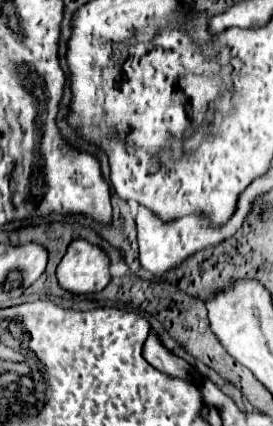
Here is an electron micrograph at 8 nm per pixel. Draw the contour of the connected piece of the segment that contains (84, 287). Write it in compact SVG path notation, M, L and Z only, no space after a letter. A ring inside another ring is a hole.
M76 238L56 270L64 290L86 294L100 292L110 282L110 258L100 248L84 238Z

